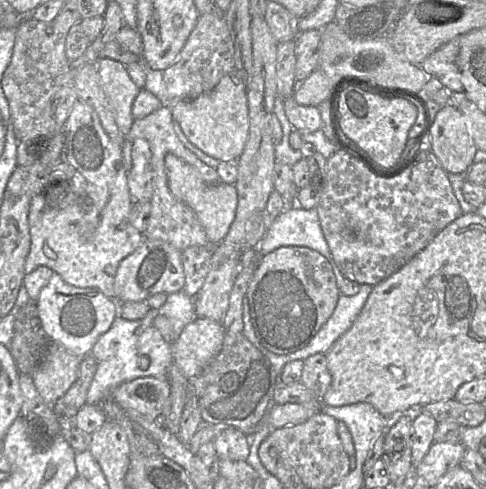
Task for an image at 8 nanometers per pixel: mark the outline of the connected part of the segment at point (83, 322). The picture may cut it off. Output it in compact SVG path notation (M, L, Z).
M56 273L42 288L36 301L42 326L52 340L79 358L90 353L98 338L118 316L118 303L95 288L74 287Z

